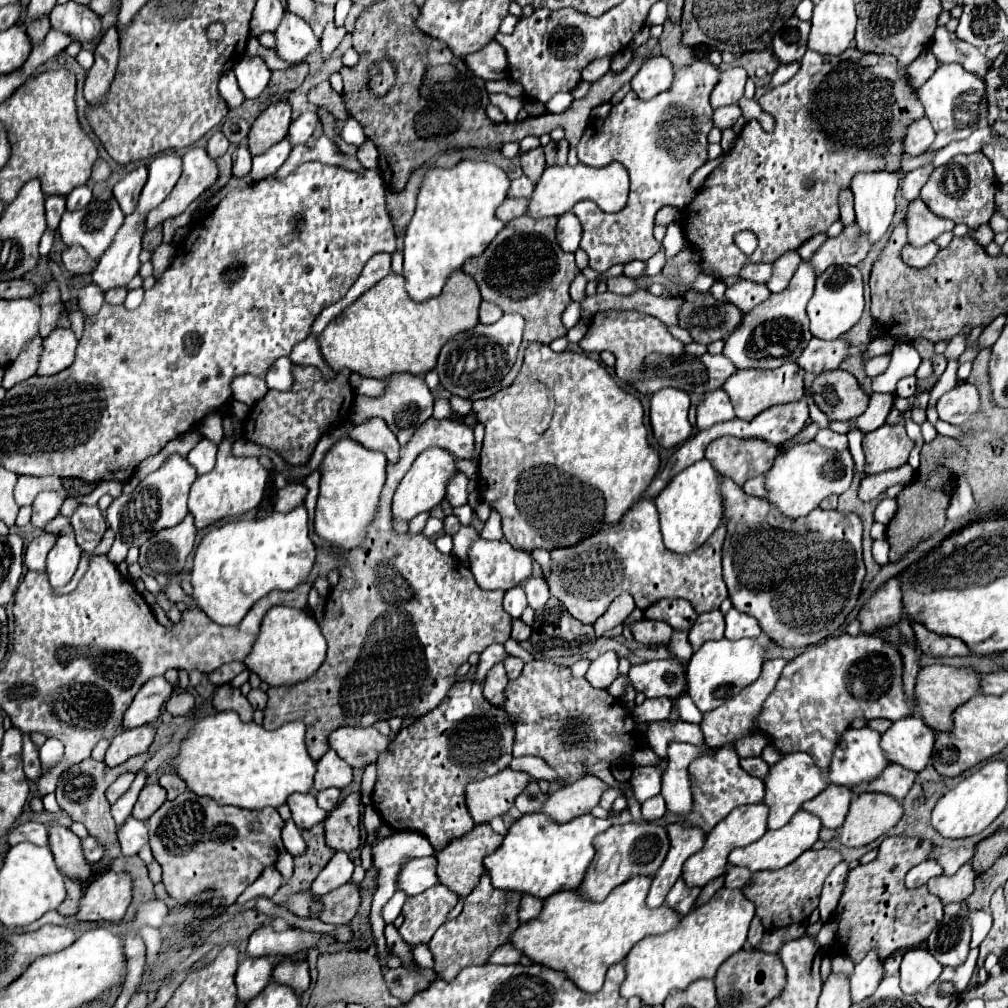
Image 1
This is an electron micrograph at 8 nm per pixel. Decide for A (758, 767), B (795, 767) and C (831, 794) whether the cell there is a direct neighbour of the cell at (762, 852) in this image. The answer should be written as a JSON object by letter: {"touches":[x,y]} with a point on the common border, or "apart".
{"A":"apart","B":{"touches":[786,823]},"C":{"touches":[813,815]}}

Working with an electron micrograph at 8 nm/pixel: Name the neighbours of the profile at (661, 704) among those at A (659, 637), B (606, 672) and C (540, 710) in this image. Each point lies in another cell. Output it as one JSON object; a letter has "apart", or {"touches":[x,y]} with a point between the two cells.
{"A":"apart","B":"apart","C":{"touches":[633,717]}}

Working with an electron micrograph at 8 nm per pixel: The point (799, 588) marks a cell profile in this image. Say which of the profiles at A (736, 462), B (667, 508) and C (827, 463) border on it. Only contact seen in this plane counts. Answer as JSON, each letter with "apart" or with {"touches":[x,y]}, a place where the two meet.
{"A":{"touches":[730,479]},"B":{"touches":[720,498]},"C":{"touches":[784,515]}}

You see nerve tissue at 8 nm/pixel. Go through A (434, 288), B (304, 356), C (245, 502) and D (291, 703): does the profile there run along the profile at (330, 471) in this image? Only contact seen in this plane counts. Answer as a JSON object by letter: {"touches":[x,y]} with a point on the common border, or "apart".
{"A":"apart","B":"apart","C":"apart","D":{"touches":[375,512]}}

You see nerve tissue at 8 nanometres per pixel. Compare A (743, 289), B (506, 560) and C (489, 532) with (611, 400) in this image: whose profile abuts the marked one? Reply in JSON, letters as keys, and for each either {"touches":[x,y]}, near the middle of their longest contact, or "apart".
{"A":"apart","B":{"touches":[515,547]},"C":{"touches":[500,521]}}

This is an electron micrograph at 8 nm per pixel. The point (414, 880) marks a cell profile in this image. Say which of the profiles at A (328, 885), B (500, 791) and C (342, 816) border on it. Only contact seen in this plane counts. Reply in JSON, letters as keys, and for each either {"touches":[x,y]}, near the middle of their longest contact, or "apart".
{"A":"apart","B":"apart","C":"apart"}

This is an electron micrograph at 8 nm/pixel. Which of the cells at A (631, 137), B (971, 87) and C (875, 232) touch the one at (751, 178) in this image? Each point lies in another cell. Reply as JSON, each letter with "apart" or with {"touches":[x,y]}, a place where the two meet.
{"A":{"touches":[693,200]},"B":{"touches":[920,103]},"C":{"touches":[871,170]}}

